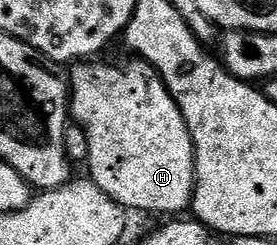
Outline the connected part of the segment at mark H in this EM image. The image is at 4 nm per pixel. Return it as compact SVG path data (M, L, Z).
M131 57L128 63L119 63L114 67L111 63L95 63L99 61L80 61L70 68L69 90L71 93L71 105L69 115L78 126L87 132L87 157L85 166L88 167L89 178L96 183L113 201L117 201L128 212L152 211L155 215L167 215L163 217L175 217L178 211L187 211L191 206L191 199L195 196L195 146L191 140L191 134L187 128L185 117L177 105L177 101L171 95L171 90L163 83L163 78L155 72L150 63L146 63L138 57Z

